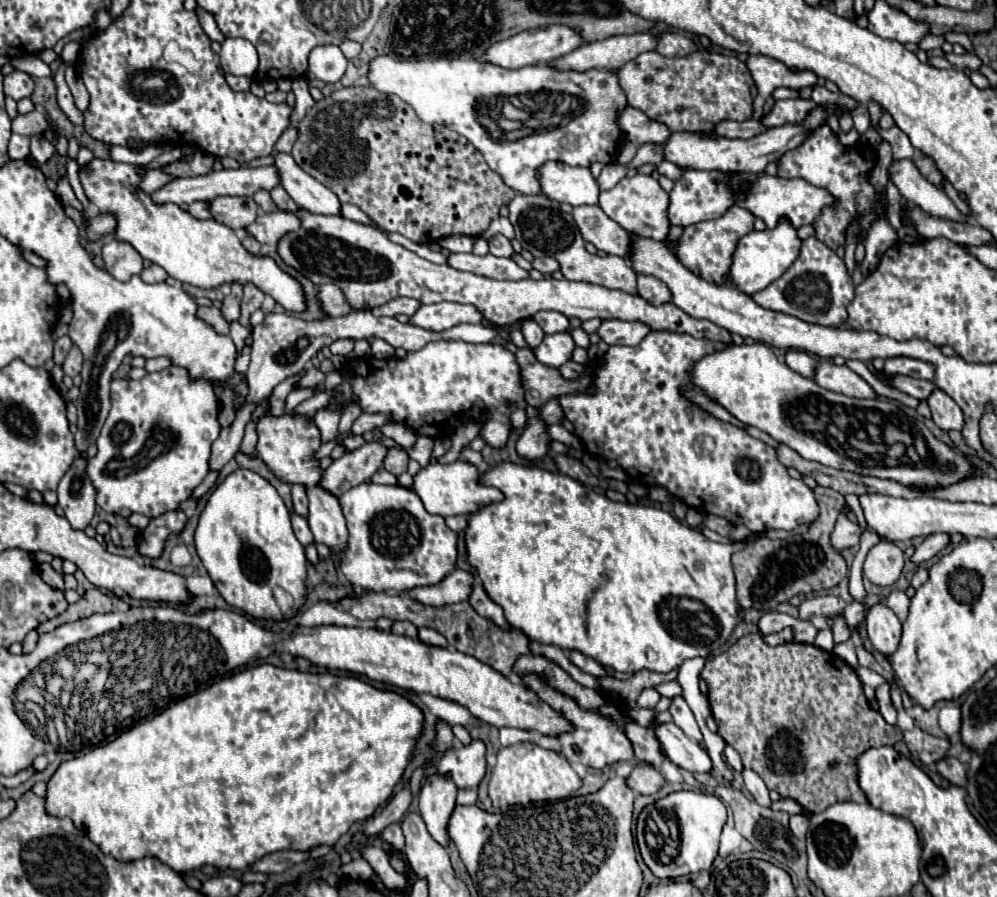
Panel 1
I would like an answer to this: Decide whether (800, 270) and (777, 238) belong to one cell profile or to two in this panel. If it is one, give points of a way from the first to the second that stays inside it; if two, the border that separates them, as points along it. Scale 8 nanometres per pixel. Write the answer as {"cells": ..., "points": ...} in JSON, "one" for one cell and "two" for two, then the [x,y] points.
{"cells":"two","points":[[751,296],[753,293],[765,289],[775,279],[779,279],[799,258],[802,240]]}

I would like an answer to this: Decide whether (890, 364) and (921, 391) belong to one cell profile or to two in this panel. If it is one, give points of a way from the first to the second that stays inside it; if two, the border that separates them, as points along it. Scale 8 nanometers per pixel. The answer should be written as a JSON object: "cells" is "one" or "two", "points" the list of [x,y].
{"cells":"two","points":[[885,374],[887,374],[888,376],[892,376],[892,374],[903,374],[908,375],[909,377],[914,377],[915,379],[922,379],[933,382]]}

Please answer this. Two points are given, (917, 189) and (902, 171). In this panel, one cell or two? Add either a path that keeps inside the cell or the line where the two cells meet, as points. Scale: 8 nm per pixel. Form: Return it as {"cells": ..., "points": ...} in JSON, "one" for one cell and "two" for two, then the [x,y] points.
{"cells":"one","points":[[907,182]]}

